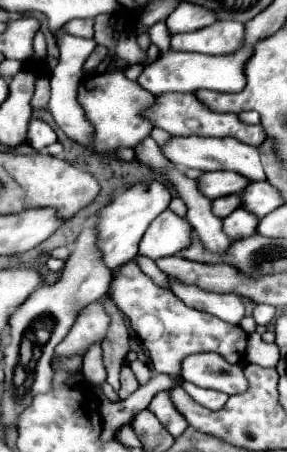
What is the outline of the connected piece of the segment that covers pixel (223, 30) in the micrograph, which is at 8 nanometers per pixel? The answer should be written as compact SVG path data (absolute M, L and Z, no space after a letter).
M215 21L213 25L193 31L173 35L169 47L173 51L191 51L191 53L209 53L225 55L235 53L243 45L245 27L237 21Z

